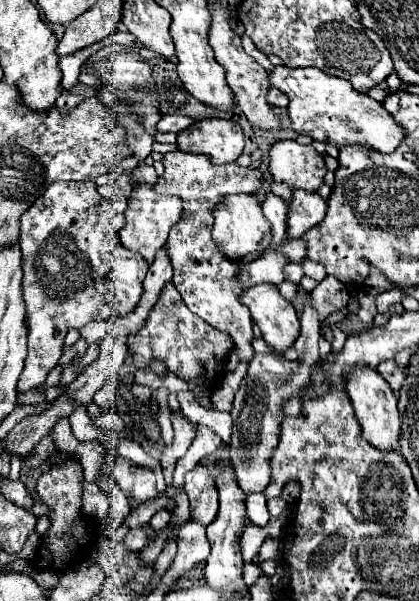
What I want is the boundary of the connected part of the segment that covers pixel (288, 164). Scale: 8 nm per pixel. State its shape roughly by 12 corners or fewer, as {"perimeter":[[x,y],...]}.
{"perimeter":[[293,139],[271,145],[269,173],[289,187],[317,191],[323,155]]}

